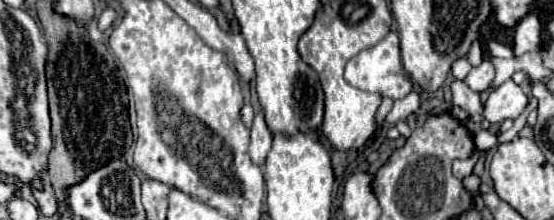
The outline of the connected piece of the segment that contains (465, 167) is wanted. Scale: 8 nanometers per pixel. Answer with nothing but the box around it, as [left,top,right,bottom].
[453,150,485,179]

